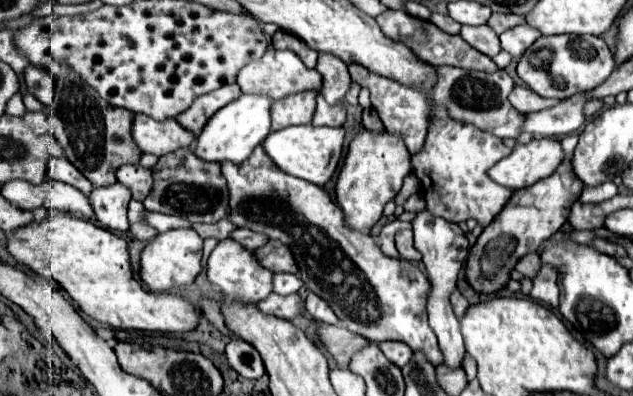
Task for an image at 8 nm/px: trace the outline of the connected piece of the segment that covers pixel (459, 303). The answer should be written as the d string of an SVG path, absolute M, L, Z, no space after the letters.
M454 291L452 293L452 307L454 307L454 313L458 319L462 319L466 315L466 309L470 307L470 303L466 301L466 297L460 293L460 291Z

